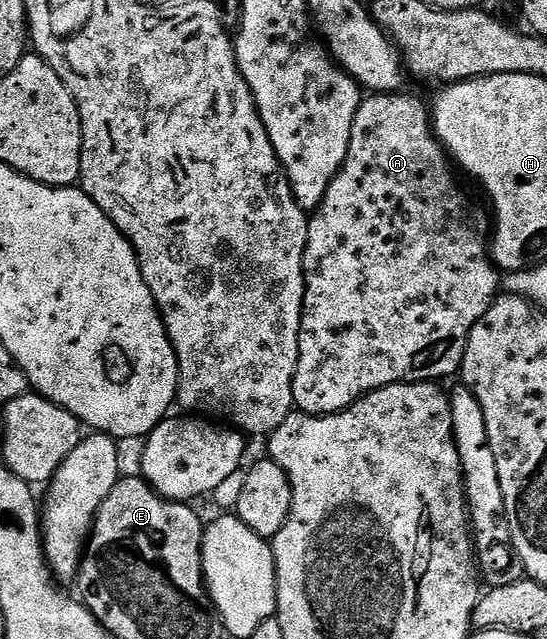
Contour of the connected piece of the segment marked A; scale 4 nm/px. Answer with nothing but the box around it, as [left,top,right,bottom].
[292,91,502,417]

